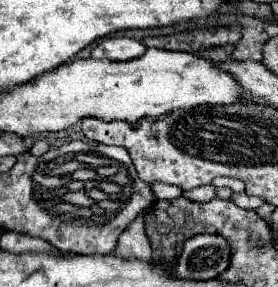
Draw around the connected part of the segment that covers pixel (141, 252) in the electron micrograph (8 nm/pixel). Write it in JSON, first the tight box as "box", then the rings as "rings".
{"box":[113,216,151,262],"rings":[[[143,216],[135,218],[133,226],[129,226],[121,234],[113,250],[113,256],[119,256],[123,260],[143,260],[143,262],[151,260],[151,246],[143,228]]]}

